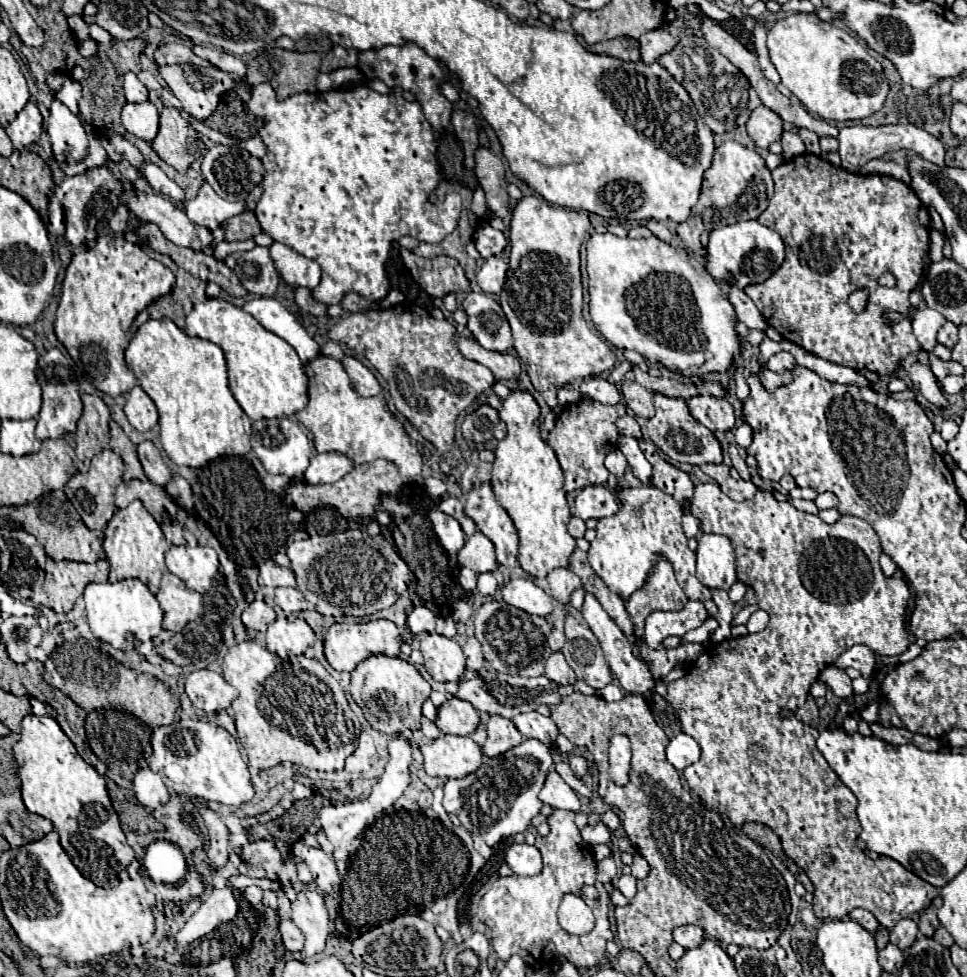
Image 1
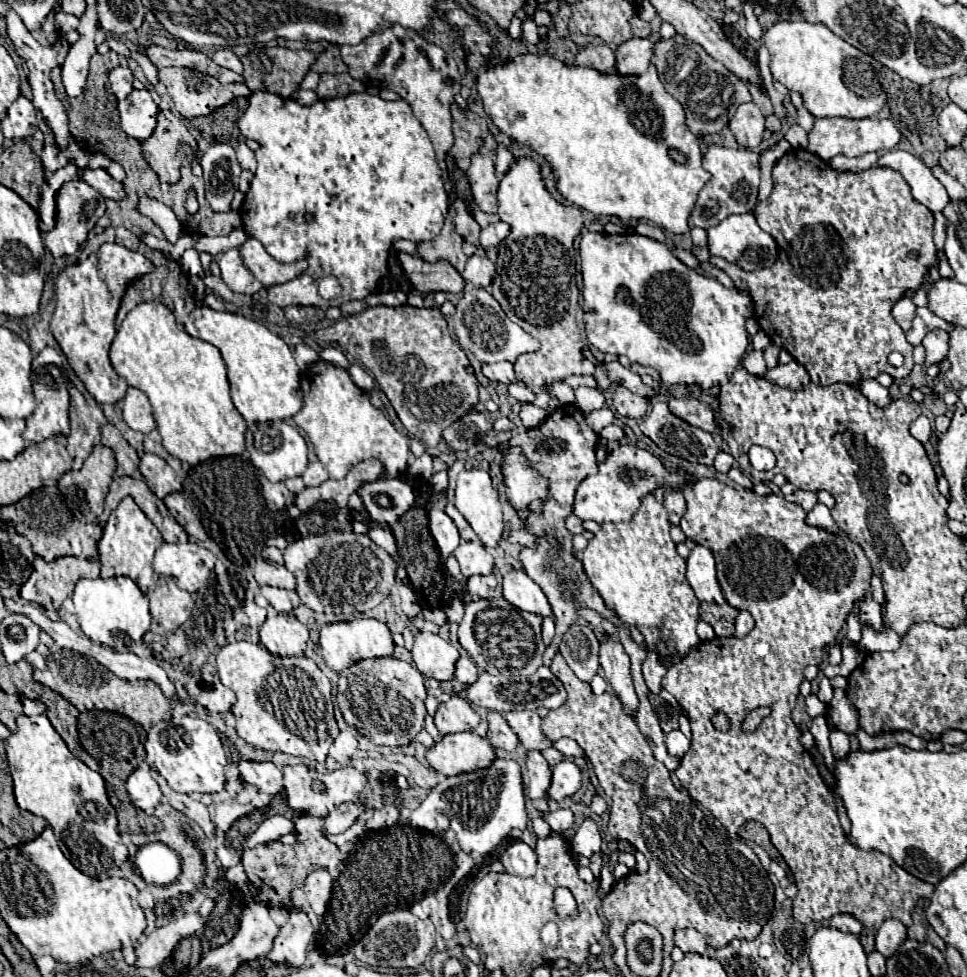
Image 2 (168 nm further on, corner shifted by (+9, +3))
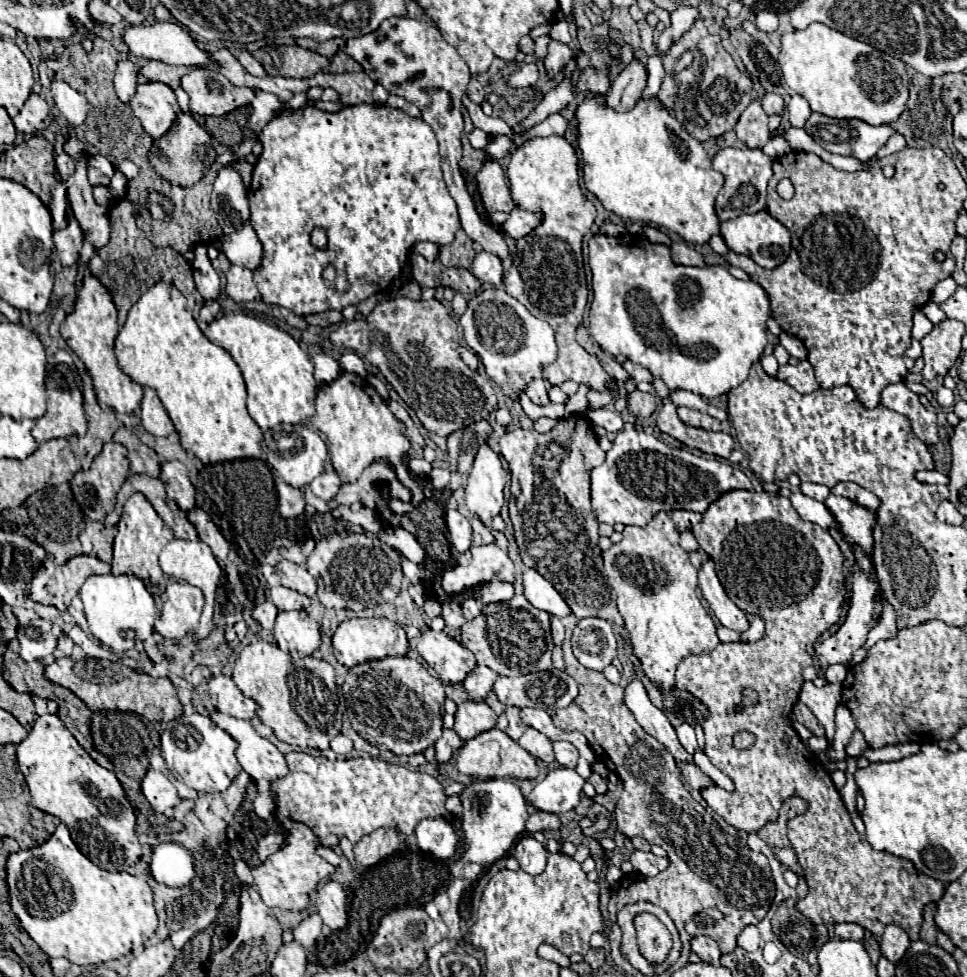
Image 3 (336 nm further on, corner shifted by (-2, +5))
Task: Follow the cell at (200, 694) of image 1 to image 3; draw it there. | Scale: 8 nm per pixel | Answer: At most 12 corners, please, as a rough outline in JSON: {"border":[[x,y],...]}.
{"border":[[226,675],[208,681],[210,705],[246,721],[258,705]]}

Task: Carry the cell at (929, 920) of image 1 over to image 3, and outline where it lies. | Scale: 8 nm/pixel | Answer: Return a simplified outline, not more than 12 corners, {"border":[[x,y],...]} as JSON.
{"border":[[936,905],[924,907],[924,923],[920,939],[926,943],[936,943]]}

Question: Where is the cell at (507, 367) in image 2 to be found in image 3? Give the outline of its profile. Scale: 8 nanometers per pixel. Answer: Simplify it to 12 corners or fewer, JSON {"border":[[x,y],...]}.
{"border":[[532,381],[526,395],[536,405],[548,405],[548,383]]}

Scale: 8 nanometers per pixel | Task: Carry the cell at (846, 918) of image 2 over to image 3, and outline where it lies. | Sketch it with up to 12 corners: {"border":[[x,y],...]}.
{"border":[[838,923],[838,939],[862,941],[864,929],[856,923]]}

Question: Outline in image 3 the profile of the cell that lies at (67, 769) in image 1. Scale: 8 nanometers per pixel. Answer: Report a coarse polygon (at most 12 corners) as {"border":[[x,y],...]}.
{"border":[[58,715],[18,745],[32,805],[100,869],[140,859],[136,815]]}

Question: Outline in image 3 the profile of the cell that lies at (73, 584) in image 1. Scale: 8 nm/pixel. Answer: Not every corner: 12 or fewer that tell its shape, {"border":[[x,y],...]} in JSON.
{"border":[[78,555],[56,567],[56,587],[67,607],[90,575],[110,565]]}

